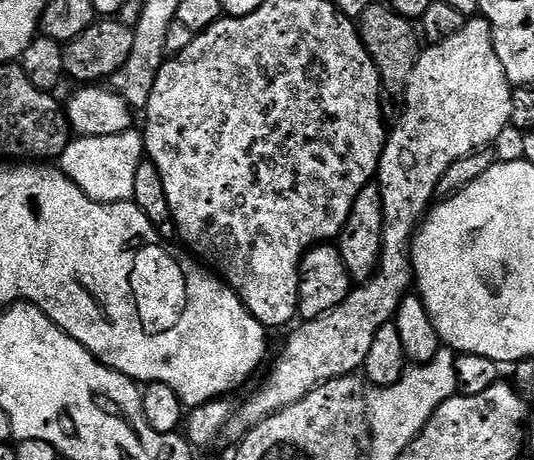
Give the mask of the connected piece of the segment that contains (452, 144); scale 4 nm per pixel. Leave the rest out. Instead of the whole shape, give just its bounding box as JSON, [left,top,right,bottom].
[222,18,513,441]

